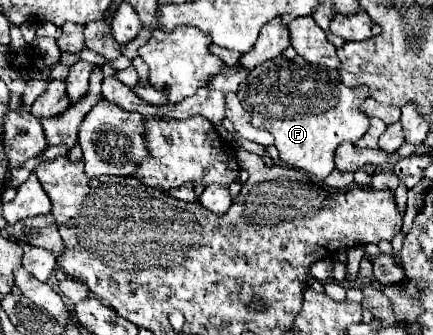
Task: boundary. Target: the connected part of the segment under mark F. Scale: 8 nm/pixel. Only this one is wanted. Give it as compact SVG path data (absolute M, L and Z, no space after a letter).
M278 56L254 68L250 78L240 84L238 98L248 110L250 122L274 136L282 166L304 170L318 180L334 170L336 146L342 142L354 144L370 126L368 116L358 110L368 98L368 90L364 86L346 88L338 82L336 70L310 64L302 56L292 60Z

